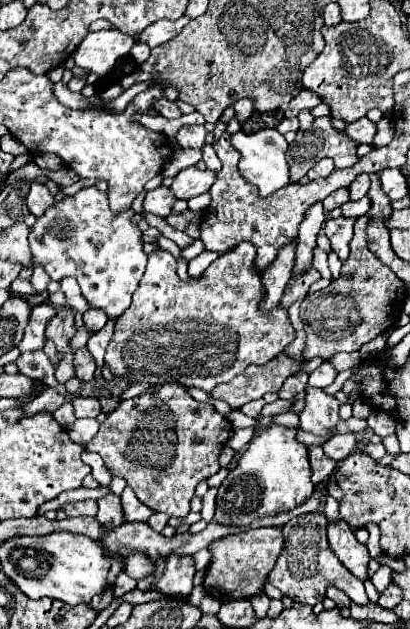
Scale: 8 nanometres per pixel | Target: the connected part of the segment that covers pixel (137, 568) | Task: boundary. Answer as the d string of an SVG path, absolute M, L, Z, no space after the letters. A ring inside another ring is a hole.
M135 552L135 554L129 554L125 558L125 572L135 578L135 580L141 580L145 576L149 576L153 572L153 562L149 558L145 558L143 552Z

